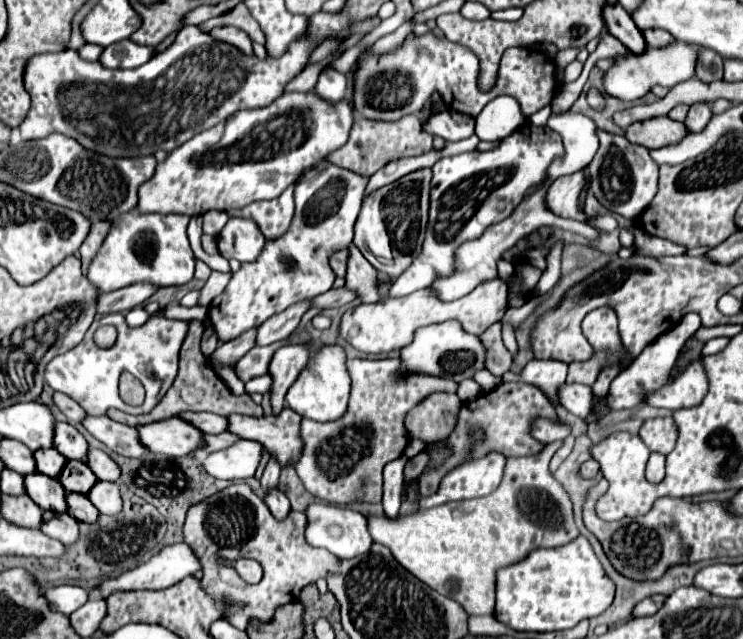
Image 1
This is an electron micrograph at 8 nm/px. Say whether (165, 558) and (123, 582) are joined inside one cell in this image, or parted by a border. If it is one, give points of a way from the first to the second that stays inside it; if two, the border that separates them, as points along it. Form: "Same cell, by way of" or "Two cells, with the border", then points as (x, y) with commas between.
Same cell, by way of (144, 576)

